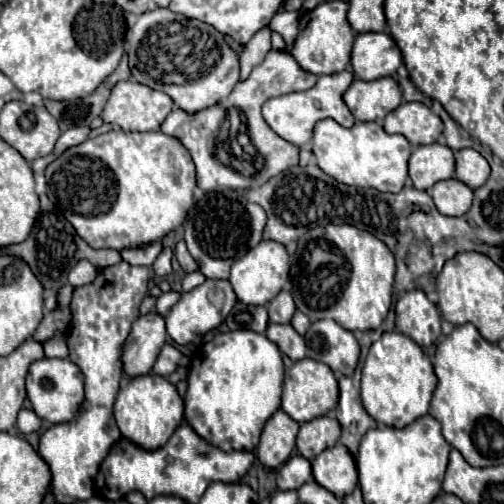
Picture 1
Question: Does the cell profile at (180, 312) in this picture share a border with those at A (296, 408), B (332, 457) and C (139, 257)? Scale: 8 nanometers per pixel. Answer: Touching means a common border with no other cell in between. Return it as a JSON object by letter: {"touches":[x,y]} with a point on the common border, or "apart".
{"A":"apart","B":"apart","C":"apart"}

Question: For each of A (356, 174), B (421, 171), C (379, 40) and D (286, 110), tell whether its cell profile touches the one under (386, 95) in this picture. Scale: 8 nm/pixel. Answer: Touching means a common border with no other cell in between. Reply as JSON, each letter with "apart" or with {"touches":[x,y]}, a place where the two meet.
{"A":{"touches":[369,121]},"B":"apart","C":{"touches":[372,80]},"D":{"touches":[346,104]}}

